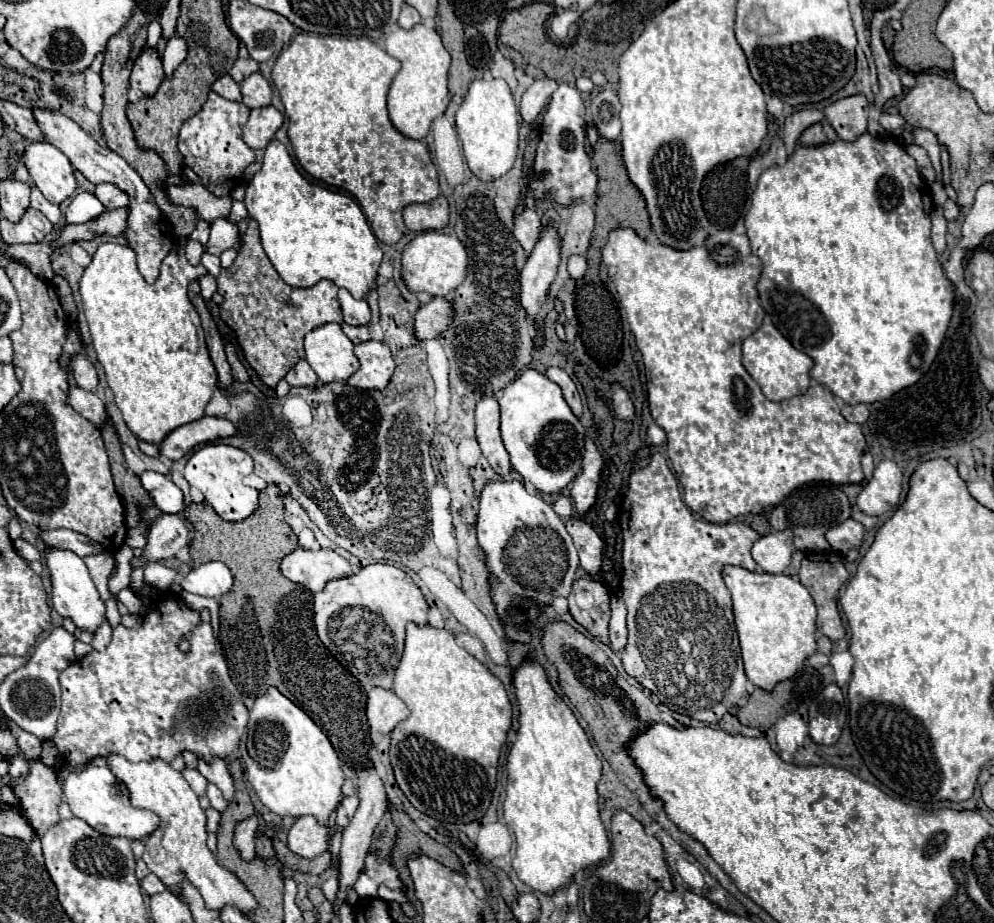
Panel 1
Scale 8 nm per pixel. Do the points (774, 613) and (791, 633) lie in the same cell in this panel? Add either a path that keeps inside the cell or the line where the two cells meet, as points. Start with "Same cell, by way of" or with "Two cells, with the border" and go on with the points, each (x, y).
Same cell, by way of (783, 623)

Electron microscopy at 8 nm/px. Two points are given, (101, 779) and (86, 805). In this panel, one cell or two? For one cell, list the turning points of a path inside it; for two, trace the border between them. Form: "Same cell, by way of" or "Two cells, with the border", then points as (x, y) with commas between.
Same cell, by way of (101, 795)

